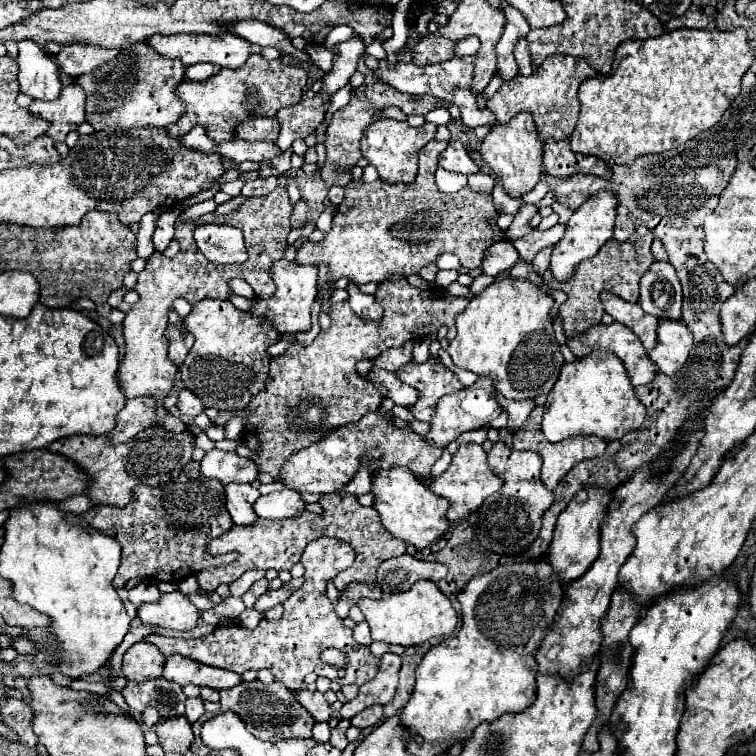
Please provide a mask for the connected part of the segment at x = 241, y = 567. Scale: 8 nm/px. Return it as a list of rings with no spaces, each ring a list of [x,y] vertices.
[[[341,490],[333,492],[333,494],[323,494],[321,496],[321,506],[325,510],[323,516],[317,516],[313,512],[303,512],[301,518],[295,518],[295,520],[265,520],[265,518],[259,518],[257,524],[233,526],[223,536],[217,536],[215,540],[211,540],[211,544],[207,544],[207,552],[211,552],[213,556],[215,554],[227,554],[227,552],[237,552],[237,560],[227,564],[227,566],[221,566],[221,568],[205,568],[203,572],[197,572],[195,578],[197,578],[199,586],[207,592],[215,592],[215,588],[219,584],[231,584],[233,580],[237,580],[247,570],[255,570],[255,568],[257,570],[269,570],[269,568],[291,570],[291,566],[299,562],[305,546],[311,540],[321,538],[321,536],[339,538],[339,540],[347,542],[357,554],[355,564],[339,572],[333,579],[337,590],[343,590],[349,582],[375,582],[375,572],[377,572],[381,562],[405,554],[407,544],[403,540],[391,536],[383,528],[377,510],[361,506],[357,502],[357,496],[343,494]]]

